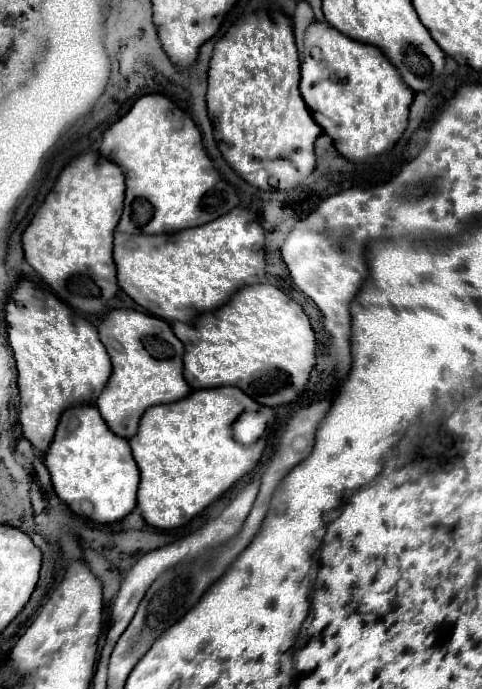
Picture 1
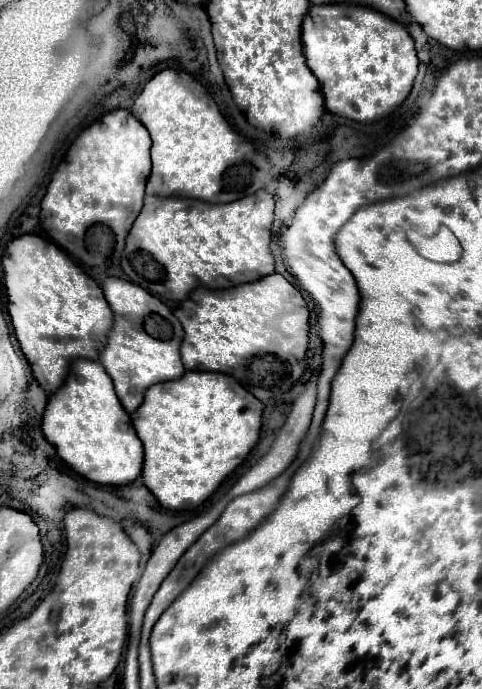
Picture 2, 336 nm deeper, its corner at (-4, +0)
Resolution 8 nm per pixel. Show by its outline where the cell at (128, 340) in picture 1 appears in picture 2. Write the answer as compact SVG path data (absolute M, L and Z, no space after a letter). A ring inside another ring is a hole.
M107 277L103 281L103 293L115 315L115 323L109 333L109 343L101 353L101 365L113 379L115 393L123 409L133 415L139 409L149 385L155 385L157 381L175 381L185 373L179 355L183 327L165 303L161 303L139 285Z

